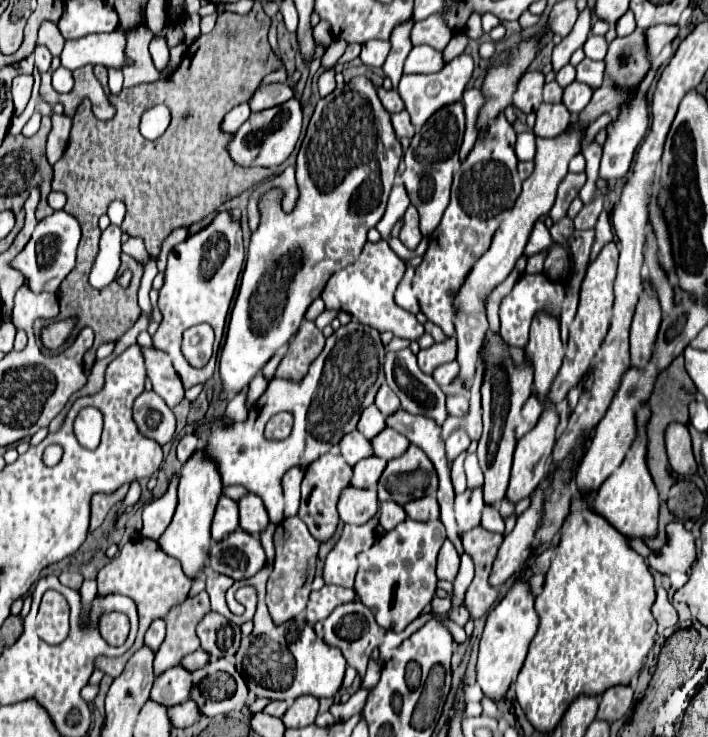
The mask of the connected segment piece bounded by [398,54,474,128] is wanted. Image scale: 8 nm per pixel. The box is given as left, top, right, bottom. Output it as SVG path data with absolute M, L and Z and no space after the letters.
M460 54L456 56L452 62L448 62L440 72L434 74L406 74L400 78L398 84L398 94L404 100L404 106L412 118L414 128L420 128L424 124L424 120L428 120L428 116L432 116L432 112L436 112L436 108L442 108L444 104L450 104L452 100L460 100L462 92L472 76L472 56L470 54Z

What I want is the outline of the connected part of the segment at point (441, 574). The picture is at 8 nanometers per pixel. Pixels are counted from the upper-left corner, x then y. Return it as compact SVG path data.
M446 538L442 548L440 548L440 554L438 554L438 566L436 566L436 576L440 580L454 580L456 572L458 572L458 566L460 566L460 558L458 558L458 552L454 548L454 544Z

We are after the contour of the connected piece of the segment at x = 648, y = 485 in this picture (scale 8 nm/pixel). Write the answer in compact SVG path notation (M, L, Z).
M644 404L640 406L640 412L636 414L638 420L638 438L636 444L632 444L628 456L624 458L624 462L620 464L620 468L616 468L616 472L612 472L612 476L608 476L608 480L600 486L600 490L594 494L592 498L592 508L598 516L606 518L618 532L628 534L628 536L636 536L636 538L652 538L658 532L658 506L660 506L660 498L656 492L656 486L648 474L648 466L646 466L646 432L644 432L644 422L648 422L650 416L650 408Z

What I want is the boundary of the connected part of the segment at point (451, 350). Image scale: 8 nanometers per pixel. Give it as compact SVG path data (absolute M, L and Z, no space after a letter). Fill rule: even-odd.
M448 338L444 342L436 342L426 350L418 352L418 366L422 372L432 374L432 368L456 360L456 338Z

